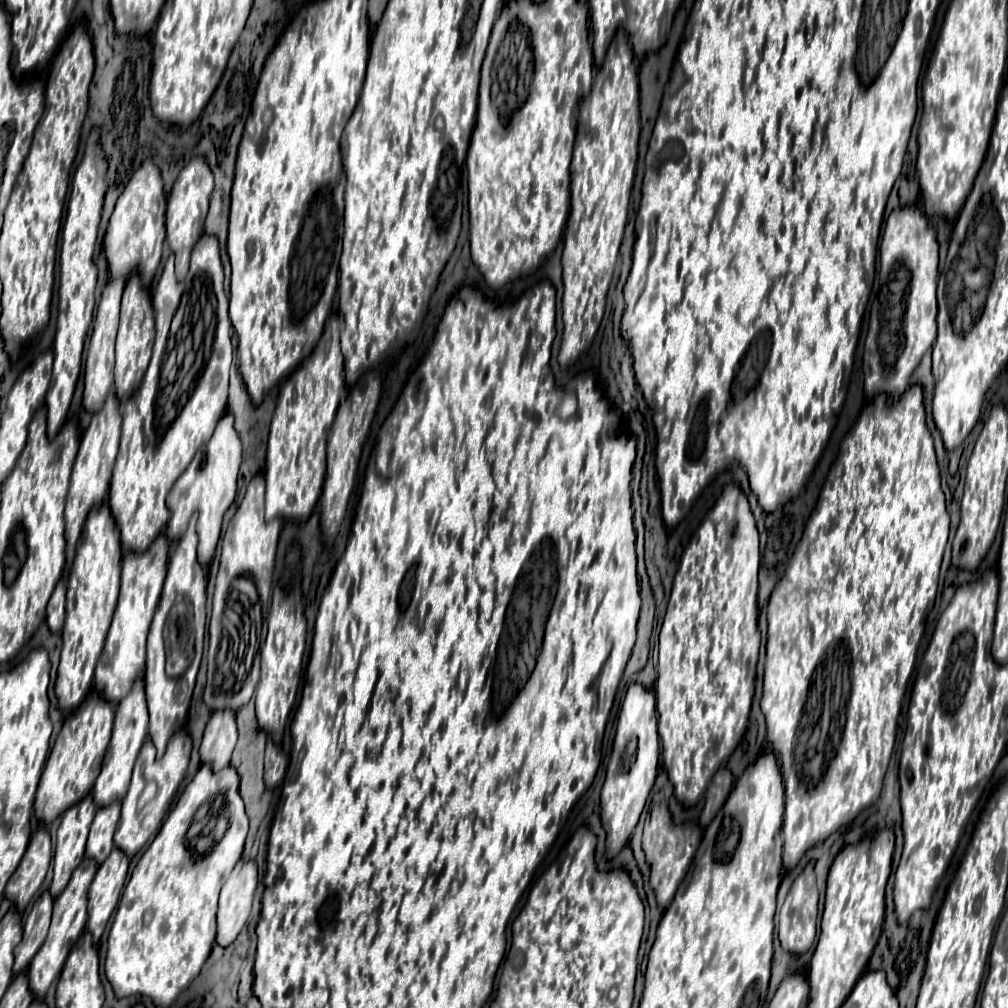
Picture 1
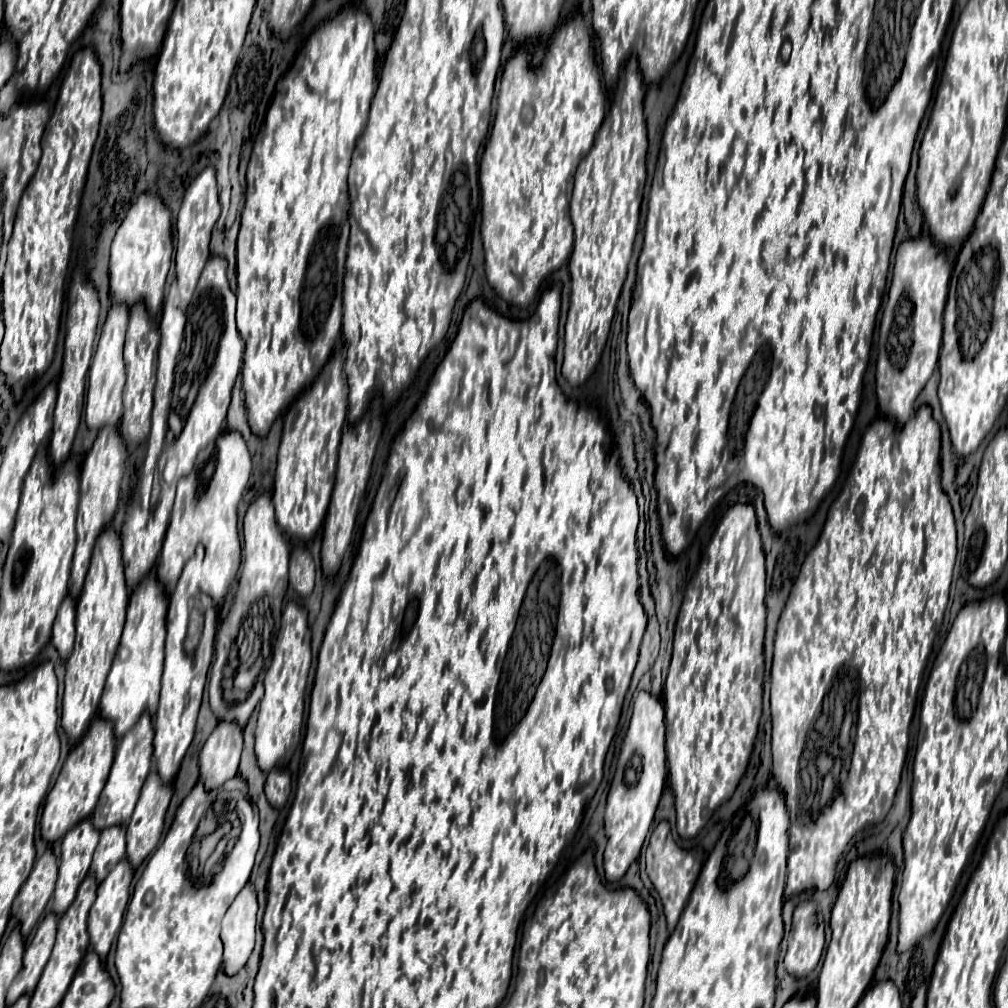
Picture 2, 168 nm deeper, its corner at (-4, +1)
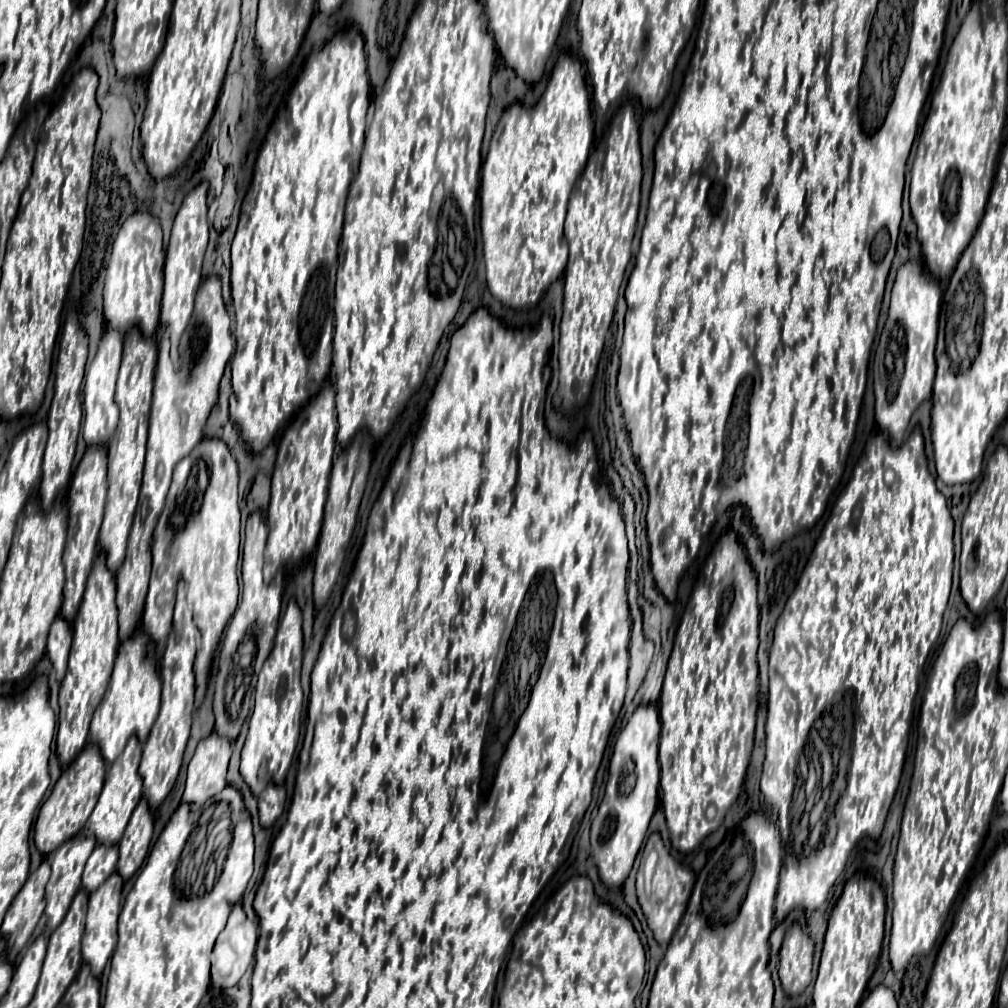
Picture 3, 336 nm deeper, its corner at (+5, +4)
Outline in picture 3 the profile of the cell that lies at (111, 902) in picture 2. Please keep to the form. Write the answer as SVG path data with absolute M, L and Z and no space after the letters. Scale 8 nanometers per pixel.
M113 874L105 886L99 886L93 894L89 894L89 910L87 910L87 926L83 936L83 960L93 970L93 976L101 978L115 946L117 946L117 920L121 914L121 890L123 880L119 874Z

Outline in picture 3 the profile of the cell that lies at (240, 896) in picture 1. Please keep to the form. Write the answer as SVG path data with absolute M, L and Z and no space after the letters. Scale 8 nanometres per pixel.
M241 904L233 906L233 914L225 930L219 934L211 956L211 984L215 988L235 986L245 970L253 964L257 946L257 926L245 916Z

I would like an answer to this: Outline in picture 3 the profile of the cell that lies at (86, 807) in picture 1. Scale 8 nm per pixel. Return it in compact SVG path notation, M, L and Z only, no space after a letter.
M75 836L69 842L65 842L61 848L57 848L49 860L51 864L51 878L45 890L45 900L47 900L47 908L45 908L45 916L47 916L47 934L51 934L65 918L69 904L73 900L73 896L79 892L81 888L81 874L83 874L83 866L87 862L87 858L91 856L93 848L97 842L93 842L93 838L85 838L85 836Z

